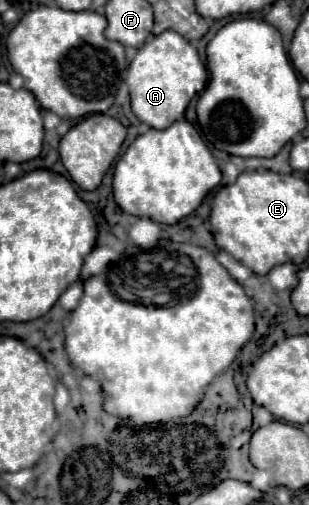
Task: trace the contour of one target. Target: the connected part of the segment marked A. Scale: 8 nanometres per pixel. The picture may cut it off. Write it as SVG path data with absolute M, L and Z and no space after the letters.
M163 31L161 35L155 35L151 41L137 49L135 59L127 67L127 85L131 91L131 111L135 113L135 117L153 129L167 129L173 121L183 117L189 101L203 91L203 87L207 85L207 69L199 59L197 49L191 47L185 37L175 31Z

